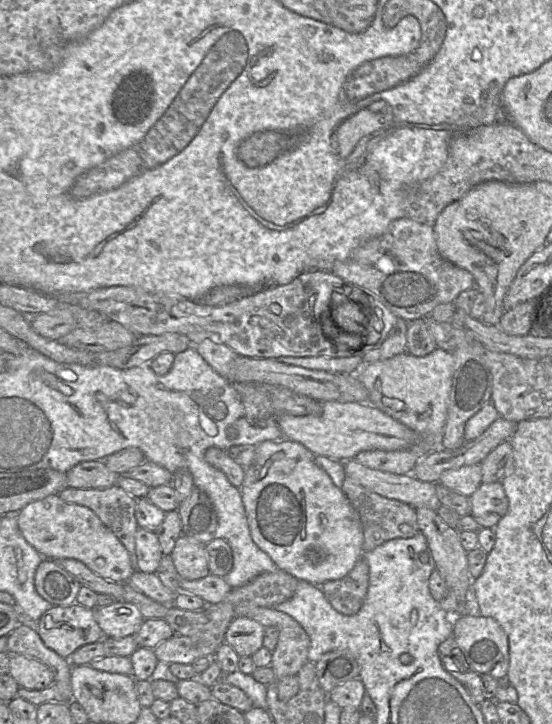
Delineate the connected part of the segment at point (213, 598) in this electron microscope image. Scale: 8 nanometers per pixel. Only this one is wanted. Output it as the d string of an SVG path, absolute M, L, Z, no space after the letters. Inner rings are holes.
M209 574L197 580L179 581L179 591L191 593L201 597L206 604L216 604L221 602L232 590L224 577Z

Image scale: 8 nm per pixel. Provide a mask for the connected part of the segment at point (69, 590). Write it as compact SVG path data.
M43 559L36 570L35 589L52 607L68 607L76 602L82 586L56 560Z

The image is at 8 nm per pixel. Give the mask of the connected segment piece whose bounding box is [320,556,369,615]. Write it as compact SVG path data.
M361 557L348 575L320 585L332 607L344 614L354 615L361 609L369 587L369 566Z

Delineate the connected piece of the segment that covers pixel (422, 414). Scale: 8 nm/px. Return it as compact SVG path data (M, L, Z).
M439 348L423 357L405 351L389 359L365 364L359 371L359 379L368 391L367 403L413 430L418 435L418 442L404 450L362 451L356 455L355 460L371 469L406 475L411 474L419 460L430 452L444 450L441 443L453 371L453 355Z

